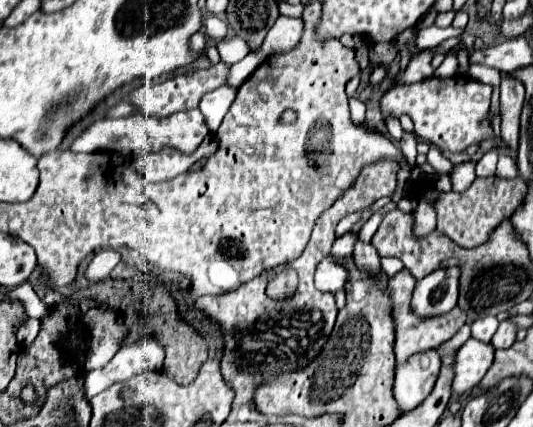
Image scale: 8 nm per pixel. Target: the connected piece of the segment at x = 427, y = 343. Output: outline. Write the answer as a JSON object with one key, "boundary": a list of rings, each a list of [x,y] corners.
{"boundary":[[[406,269],[390,279],[390,293],[392,293],[392,301],[394,301],[394,321],[396,321],[394,351],[396,351],[396,361],[398,363],[406,361],[412,353],[422,353],[422,351],[440,347],[442,343],[452,339],[456,335],[456,331],[466,323],[466,313],[460,311],[460,307],[454,307],[452,311],[448,311],[444,315],[438,315],[438,317],[418,317],[416,313],[412,313],[410,299],[412,299],[414,285],[416,285],[416,279]]]}

